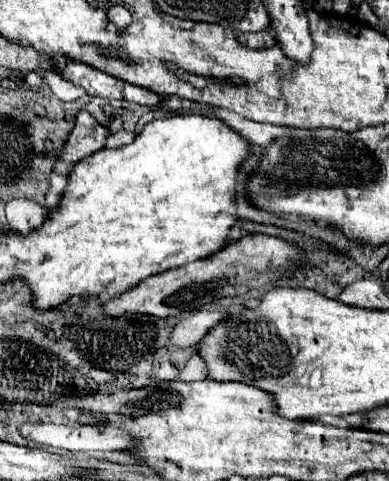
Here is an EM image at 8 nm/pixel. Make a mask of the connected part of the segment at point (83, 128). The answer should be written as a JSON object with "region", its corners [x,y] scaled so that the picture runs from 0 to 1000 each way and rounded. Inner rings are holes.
{"region":[[[206,231],[195,243],[190,268],[175,281],[175,293],[165,297],[165,314],[139,343],[139,360],[175,364],[180,351],[206,331],[257,314],[267,306],[272,285],[278,285],[278,272],[262,260],[247,260],[221,231]]]}

